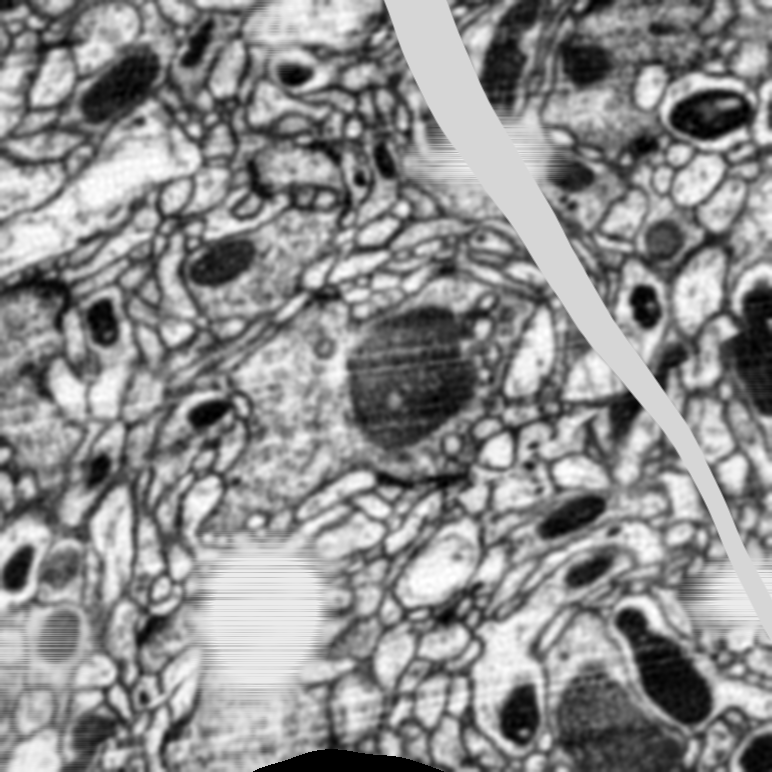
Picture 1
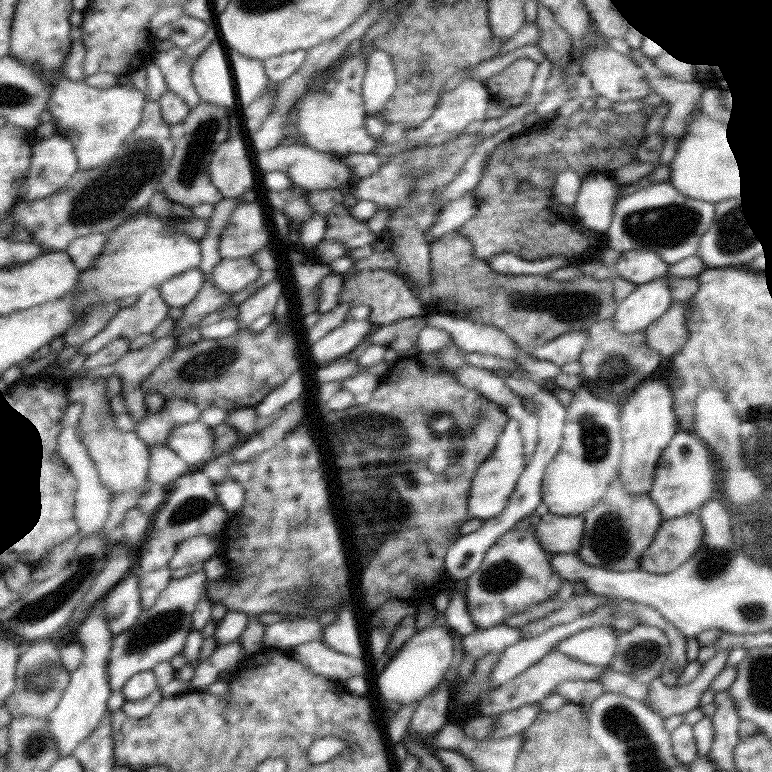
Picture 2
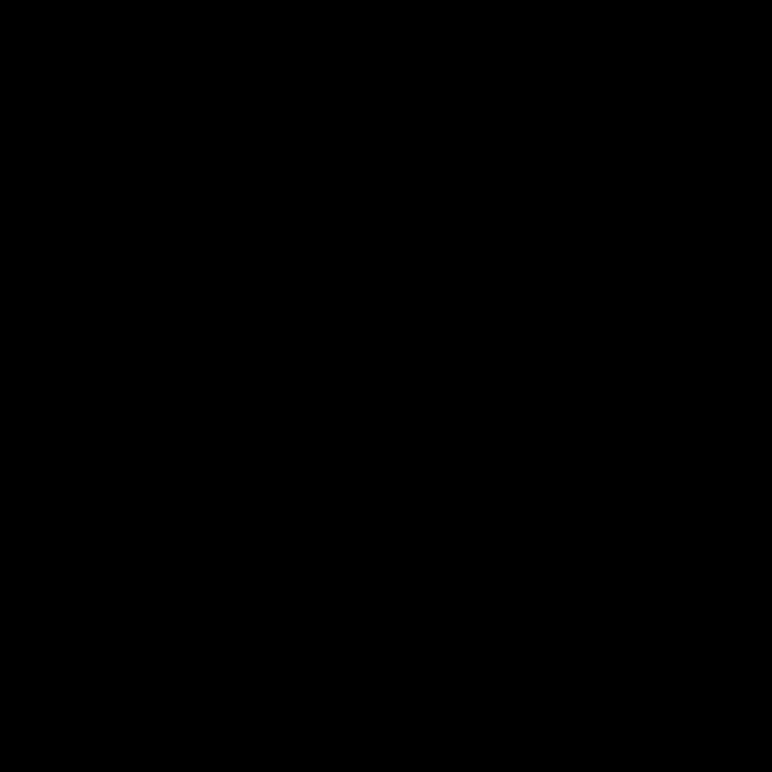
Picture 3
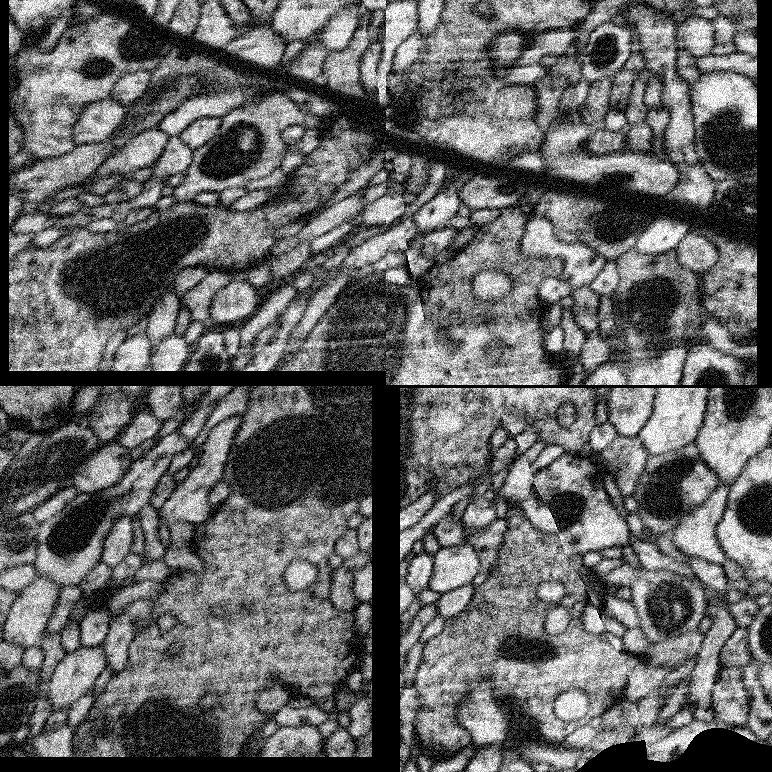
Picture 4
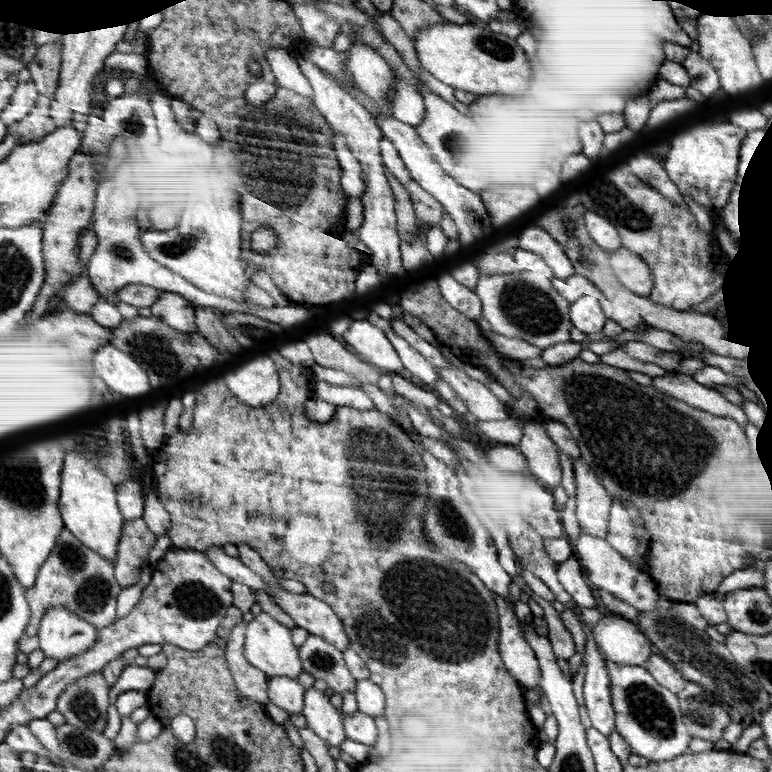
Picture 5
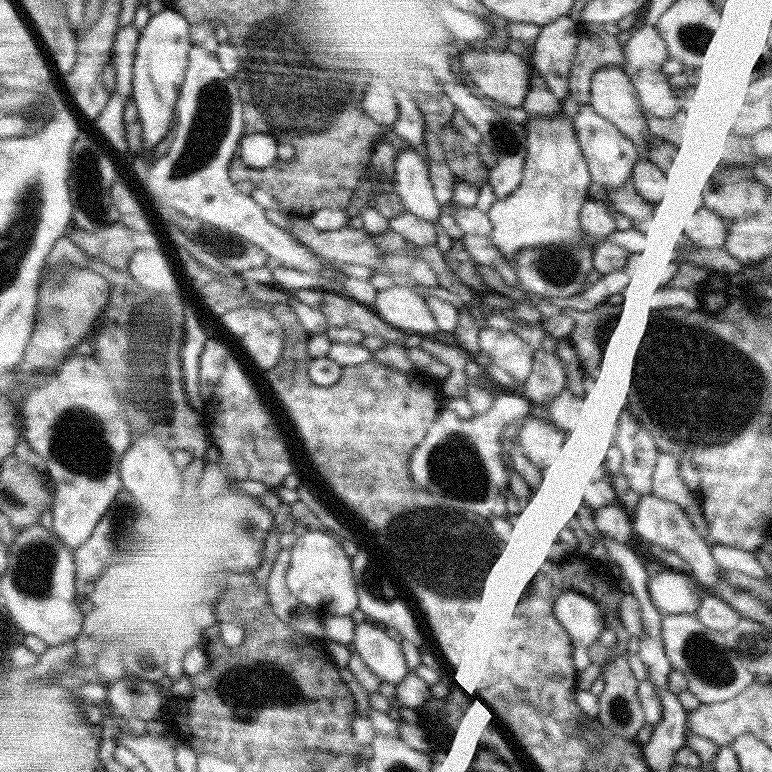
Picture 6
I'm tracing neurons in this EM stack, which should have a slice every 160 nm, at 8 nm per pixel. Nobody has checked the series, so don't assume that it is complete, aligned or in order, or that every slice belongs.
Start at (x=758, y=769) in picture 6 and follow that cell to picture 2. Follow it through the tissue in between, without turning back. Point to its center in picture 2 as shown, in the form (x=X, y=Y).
(x=82, y=704)

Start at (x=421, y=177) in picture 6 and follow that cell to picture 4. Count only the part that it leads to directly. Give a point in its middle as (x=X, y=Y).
(x=398, y=19)

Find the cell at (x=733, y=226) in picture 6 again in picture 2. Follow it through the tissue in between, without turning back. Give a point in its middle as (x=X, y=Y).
(x=93, y=201)

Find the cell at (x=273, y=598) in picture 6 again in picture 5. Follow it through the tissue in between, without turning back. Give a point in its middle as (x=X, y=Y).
(x=254, y=684)

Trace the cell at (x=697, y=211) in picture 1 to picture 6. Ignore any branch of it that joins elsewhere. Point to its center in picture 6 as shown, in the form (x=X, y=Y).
(x=72, y=296)

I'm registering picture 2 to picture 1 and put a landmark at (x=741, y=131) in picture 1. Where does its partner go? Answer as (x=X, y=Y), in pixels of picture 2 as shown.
(x=700, y=246)

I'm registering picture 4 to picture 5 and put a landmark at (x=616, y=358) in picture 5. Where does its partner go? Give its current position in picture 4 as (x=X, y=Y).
(x=149, y=195)

